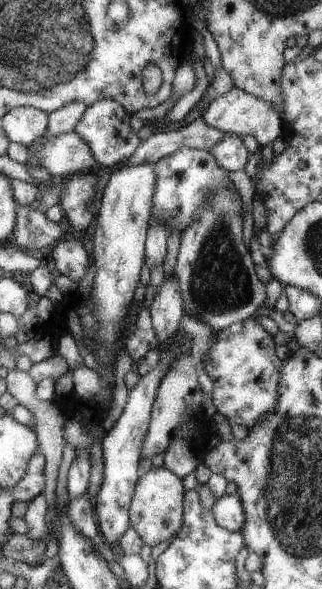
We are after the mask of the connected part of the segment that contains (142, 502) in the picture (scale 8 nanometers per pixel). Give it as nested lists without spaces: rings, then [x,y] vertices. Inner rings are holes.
[[[163,465],[151,468],[136,480],[134,493],[129,505],[129,525],[140,536],[143,545],[151,548],[167,541],[168,537],[180,527],[182,523],[182,485],[180,477],[174,475]]]

